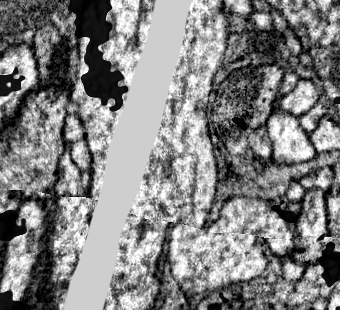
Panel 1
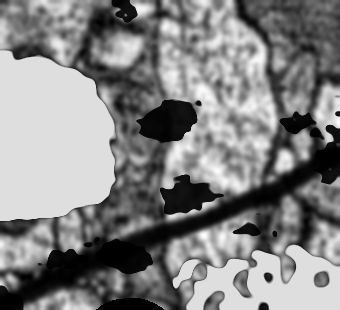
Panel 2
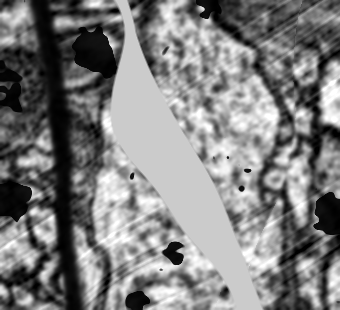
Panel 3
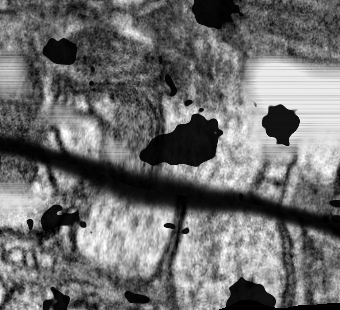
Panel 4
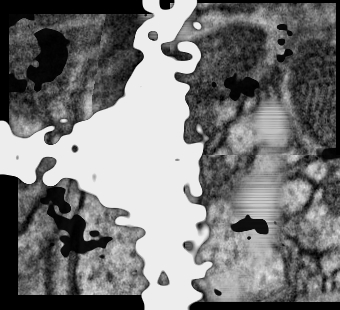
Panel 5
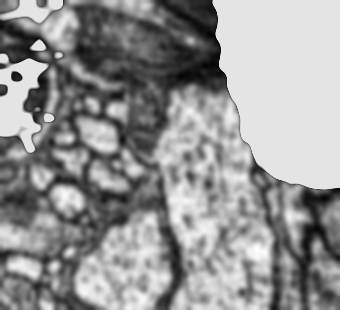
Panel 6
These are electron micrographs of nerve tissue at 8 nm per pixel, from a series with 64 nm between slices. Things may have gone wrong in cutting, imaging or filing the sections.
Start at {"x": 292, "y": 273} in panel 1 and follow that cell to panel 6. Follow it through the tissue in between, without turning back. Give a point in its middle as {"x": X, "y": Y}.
{"x": 47, "y": 303}

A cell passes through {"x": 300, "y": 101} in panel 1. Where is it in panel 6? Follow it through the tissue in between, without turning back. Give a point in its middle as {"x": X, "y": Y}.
{"x": 103, "y": 137}

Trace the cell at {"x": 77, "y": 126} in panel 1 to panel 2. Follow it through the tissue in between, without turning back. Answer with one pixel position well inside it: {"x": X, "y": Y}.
{"x": 286, "y": 163}

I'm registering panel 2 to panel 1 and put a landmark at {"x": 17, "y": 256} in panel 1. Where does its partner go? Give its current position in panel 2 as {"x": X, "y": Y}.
{"x": 281, "y": 240}

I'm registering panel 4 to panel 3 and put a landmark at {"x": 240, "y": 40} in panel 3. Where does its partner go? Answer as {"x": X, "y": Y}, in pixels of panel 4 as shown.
{"x": 242, "y": 42}

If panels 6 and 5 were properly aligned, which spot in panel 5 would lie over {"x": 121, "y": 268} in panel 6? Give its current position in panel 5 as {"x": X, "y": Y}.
{"x": 240, "y": 261}

